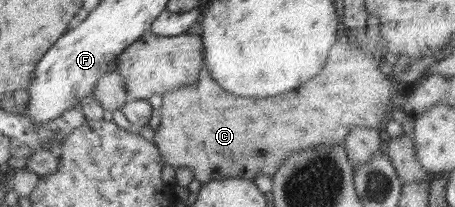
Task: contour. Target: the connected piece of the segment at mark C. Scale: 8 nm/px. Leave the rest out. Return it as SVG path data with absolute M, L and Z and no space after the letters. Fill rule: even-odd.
M340 42L338 46L334 44L332 50L329 50L326 66L320 69L316 78L311 78L306 84L286 94L272 98L240 98L228 94L210 76L206 63L202 62L196 86L182 87L163 95L162 119L152 142L157 145L164 165L169 164L174 169L188 166L194 175L193 180L200 183L242 176L253 179L264 174L271 177L282 166L282 160L286 160L293 152L318 145L342 145L345 136L353 128L368 127L379 130L389 117L390 110L399 106L406 85L390 79L389 69L384 68L381 60L374 58L366 46L364 50L368 52L362 52L356 42L352 42L350 46L346 46L344 42ZM340 46L344 46L340 52L340 58L344 58L344 62L336 62L336 50Z

